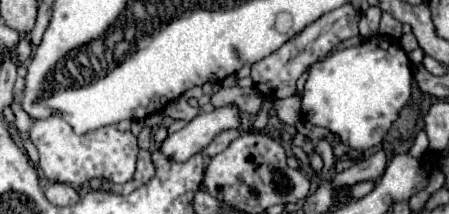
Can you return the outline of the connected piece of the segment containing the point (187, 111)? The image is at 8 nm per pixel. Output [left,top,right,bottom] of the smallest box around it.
[164,98,198,120]

